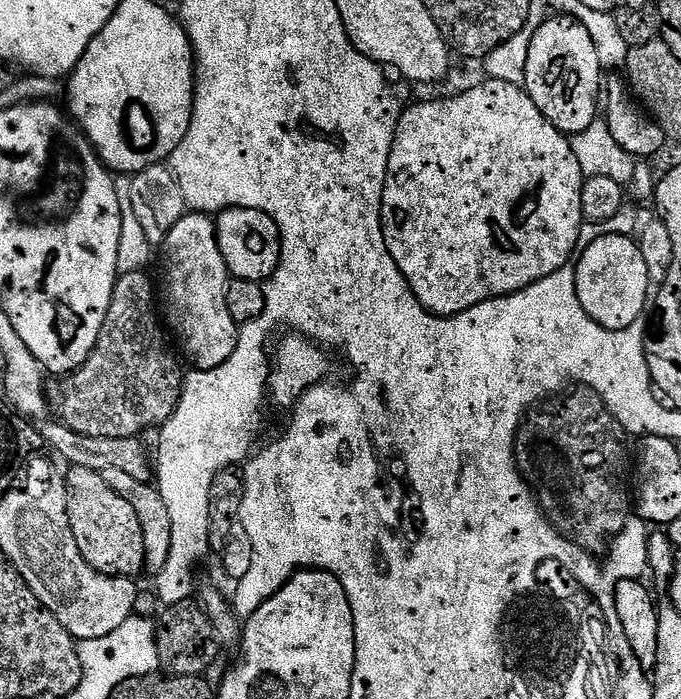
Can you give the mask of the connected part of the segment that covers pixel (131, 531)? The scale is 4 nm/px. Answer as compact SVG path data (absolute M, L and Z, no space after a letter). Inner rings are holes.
M69 467L66 472L68 482L68 513L70 514L70 530L74 530L74 542L78 542L78 550L82 550L82 558L86 558L86 562L94 570L98 570L107 576L126 576L129 578L139 577L139 572L145 571L144 562L144 543L142 542L142 526L138 522L138 514L134 514L134 506L130 506L130 502L126 502L126 498L122 498L122 494L118 494L114 490L110 490L110 486L106 486L103 475L94 470Z

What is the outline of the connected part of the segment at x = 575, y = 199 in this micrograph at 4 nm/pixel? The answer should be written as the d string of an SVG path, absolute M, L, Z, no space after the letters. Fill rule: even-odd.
M489 78L482 80L481 84L476 84L449 100L428 100L425 104L414 105L413 108L405 107L400 113L386 170L386 186L380 211L380 225L386 238L386 250L390 250L390 258L398 262L398 270L402 270L418 302L422 302L422 306L436 316L456 316L482 302L493 300L496 296L511 296L513 292L520 292L534 282L554 274L559 268L569 267L581 243L580 231L586 228L582 214L582 190L586 177L582 166L578 166L578 158L574 158L571 139L545 118L542 110L534 106L523 87Z

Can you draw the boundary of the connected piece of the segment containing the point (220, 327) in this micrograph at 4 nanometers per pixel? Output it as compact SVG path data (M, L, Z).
M189 211L170 230L162 245L164 251L164 300L168 303L166 324L180 339L179 351L192 359L191 367L214 370L234 354L238 326L226 307L230 273L222 258L216 237L216 222L211 215Z

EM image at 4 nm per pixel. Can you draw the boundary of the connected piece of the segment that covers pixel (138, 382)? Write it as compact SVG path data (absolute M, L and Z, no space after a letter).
M144 270L125 272L117 279L106 322L102 322L102 330L90 358L86 358L86 362L75 372L63 377L64 401L60 404L58 416L66 427L78 434L92 435L94 438L136 438L141 435L139 432L162 425L180 402L182 369L176 365L177 353L168 349L161 317L160 320L156 317L156 304L152 301L152 284L148 281L148 274Z

